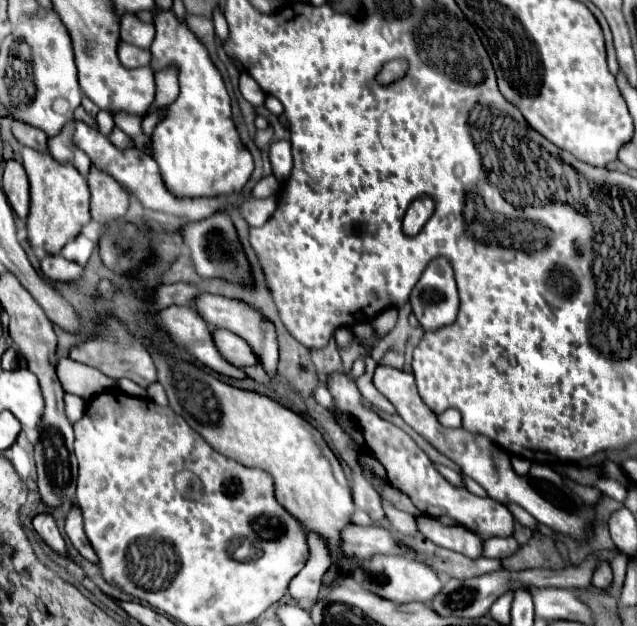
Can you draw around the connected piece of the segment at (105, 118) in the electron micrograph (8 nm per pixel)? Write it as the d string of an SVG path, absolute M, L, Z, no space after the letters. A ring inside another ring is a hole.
M100 111L98 115L96 115L96 123L98 123L98 131L100 133L104 133L106 137L112 133L112 129L114 129L114 119L112 119L112 115L108 113L108 111Z

